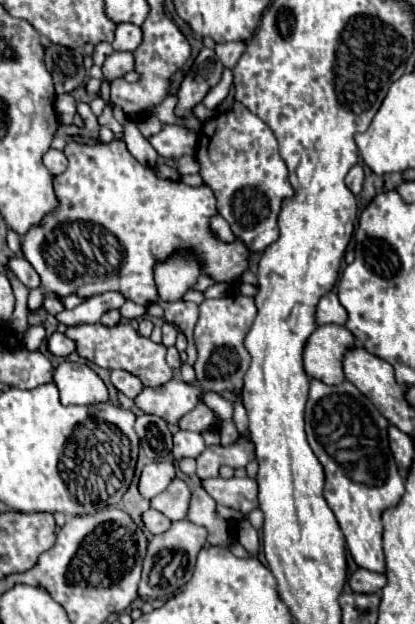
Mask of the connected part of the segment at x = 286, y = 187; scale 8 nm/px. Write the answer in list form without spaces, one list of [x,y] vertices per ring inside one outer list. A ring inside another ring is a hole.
[[[235,102],[233,110],[219,114],[203,124],[203,136],[197,148],[197,160],[201,164],[201,178],[207,186],[215,192],[217,198],[217,212],[229,222],[233,234],[237,240],[241,240],[249,252],[263,252],[269,244],[273,244],[279,236],[277,232],[277,216],[281,212],[283,198],[293,196],[293,188],[287,180],[287,166],[277,150],[277,140],[271,132],[271,128],[251,114],[243,104]]]

